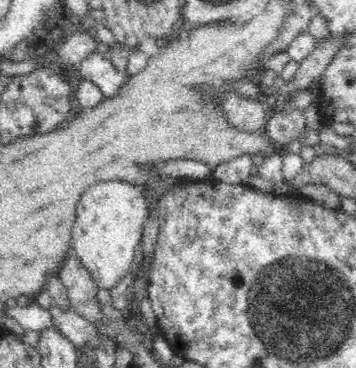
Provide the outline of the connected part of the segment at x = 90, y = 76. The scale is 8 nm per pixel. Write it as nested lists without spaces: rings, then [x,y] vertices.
[[[90,54],[80,66],[81,79],[90,80],[104,97],[111,99],[129,79],[126,71],[117,71],[108,55]]]

